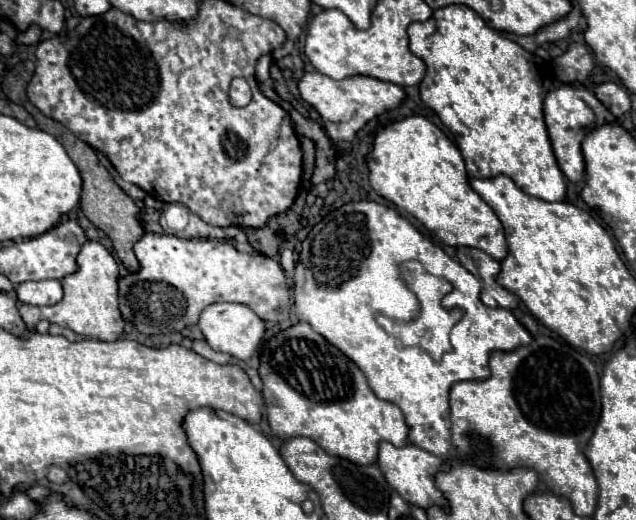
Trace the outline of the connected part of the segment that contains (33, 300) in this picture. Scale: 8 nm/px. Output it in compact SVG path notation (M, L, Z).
M40 280L24 282L16 290L18 300L32 306L52 306L62 300L62 284L58 280Z

